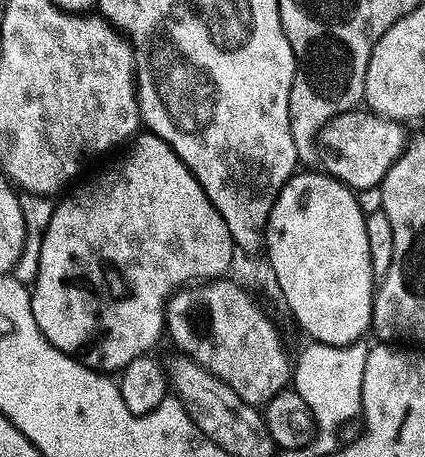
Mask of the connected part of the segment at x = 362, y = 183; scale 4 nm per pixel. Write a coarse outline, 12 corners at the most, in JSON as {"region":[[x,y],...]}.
{"region":[[366,108],[319,129],[320,167],[374,191],[409,134]]}

